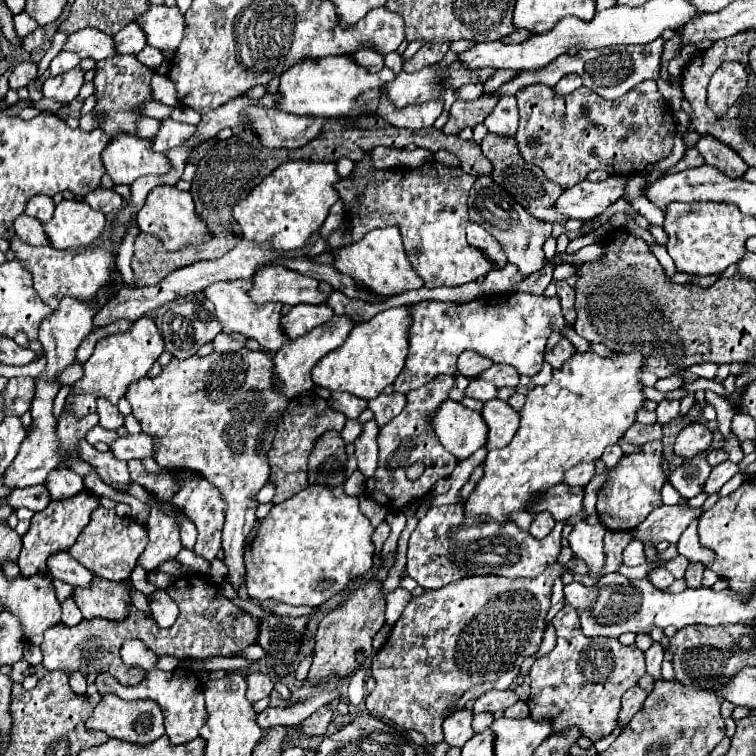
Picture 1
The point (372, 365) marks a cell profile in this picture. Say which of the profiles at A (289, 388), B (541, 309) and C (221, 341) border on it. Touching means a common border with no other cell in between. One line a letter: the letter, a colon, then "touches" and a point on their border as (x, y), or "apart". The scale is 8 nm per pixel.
A: touches (330, 352)
B: touches (408, 344)
C: apart

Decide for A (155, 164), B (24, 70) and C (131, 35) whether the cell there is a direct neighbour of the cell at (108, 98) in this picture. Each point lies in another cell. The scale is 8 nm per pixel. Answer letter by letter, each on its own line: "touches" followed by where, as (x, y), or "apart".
A: touches (124, 133)
B: apart
C: touches (127, 54)

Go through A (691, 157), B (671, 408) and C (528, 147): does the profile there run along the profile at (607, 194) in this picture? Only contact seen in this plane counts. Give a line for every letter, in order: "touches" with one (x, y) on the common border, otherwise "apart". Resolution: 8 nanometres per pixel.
A: apart
B: apart
C: touches (575, 184)

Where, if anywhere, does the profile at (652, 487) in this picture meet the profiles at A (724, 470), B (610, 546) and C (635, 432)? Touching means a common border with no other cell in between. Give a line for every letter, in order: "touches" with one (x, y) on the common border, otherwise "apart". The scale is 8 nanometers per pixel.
A: apart
B: touches (619, 530)
C: touches (650, 440)

